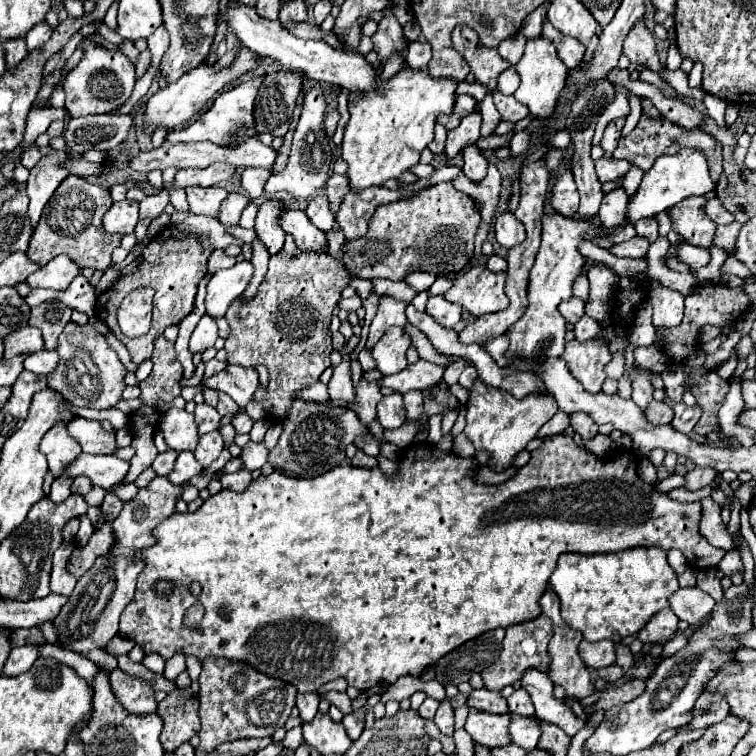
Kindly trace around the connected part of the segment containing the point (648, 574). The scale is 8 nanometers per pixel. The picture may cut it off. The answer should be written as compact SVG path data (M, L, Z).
M627 548L621 552L607 552L607 554L579 554L579 552L565 552L559 556L557 568L549 578L549 588L561 600L561 614L563 620L579 630L587 642L611 640L619 642L629 634L639 632L653 614L663 608L669 608L669 596L679 590L677 574L667 564L665 552L659 548Z

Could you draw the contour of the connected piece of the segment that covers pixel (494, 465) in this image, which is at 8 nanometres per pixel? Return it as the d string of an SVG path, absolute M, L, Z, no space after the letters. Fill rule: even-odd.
M477 380L467 402L467 426L463 432L477 452L485 450L489 454L489 468L493 472L503 472L513 464L515 456L525 450L527 442L537 436L539 428L553 418L555 412L557 404L551 394L529 394L523 400L515 400L511 394L493 390L491 386Z

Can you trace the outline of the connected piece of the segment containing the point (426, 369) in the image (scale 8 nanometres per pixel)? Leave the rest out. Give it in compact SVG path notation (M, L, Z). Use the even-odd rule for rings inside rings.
M419 358L415 364L409 364L401 372L379 378L379 386L391 388L399 394L405 394L409 390L427 390L433 388L443 378L443 372L445 372L443 366Z

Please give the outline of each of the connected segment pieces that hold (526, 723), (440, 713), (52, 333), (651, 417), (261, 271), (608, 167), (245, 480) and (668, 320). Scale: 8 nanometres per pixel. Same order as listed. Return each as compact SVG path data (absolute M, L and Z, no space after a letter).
M513 714L509 734L517 746L521 746L523 750L533 750L537 746L541 730L539 730L535 718L525 718L525 716Z
M441 702L441 706L437 708L437 714L435 714L433 722L437 724L437 728L443 734L453 736L453 708L451 708L449 702Z
M49 300L31 308L29 324L41 330L47 350L57 350L57 338L69 320L71 308L59 300Z
M651 402L651 406L645 410L645 416L649 422L669 424L673 420L673 408L667 402Z
M255 236L255 240L251 242L251 248L253 248L251 264L253 264L255 272L253 272L253 278L251 278L249 286L247 286L247 290L243 292L245 298L251 298L251 296L255 294L259 282L263 280L263 276L265 276L265 272L267 272L267 262L269 262L269 254L267 254L267 250L263 250L263 242L259 242L257 236Z
M599 158L597 160L597 176L601 182L617 180L619 176L625 176L631 170L629 160L615 160L615 158Z
M245 469L232 474L225 474L220 478L224 489L243 492L252 481L251 472Z
M655 286L649 292L649 302L653 304L653 326L677 326L683 320L683 294L667 286Z

